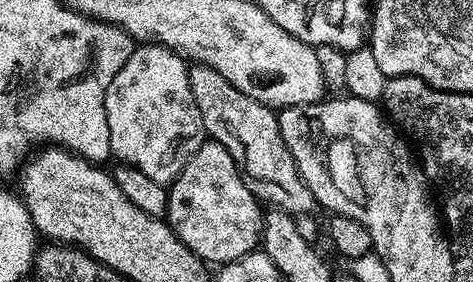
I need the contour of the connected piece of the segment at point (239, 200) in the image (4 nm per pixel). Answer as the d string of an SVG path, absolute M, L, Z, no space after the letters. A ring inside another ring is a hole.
M208 138L168 188L166 223L201 260L219 266L257 251L265 215L260 207L261 201L242 175L237 157L230 155L225 144Z

